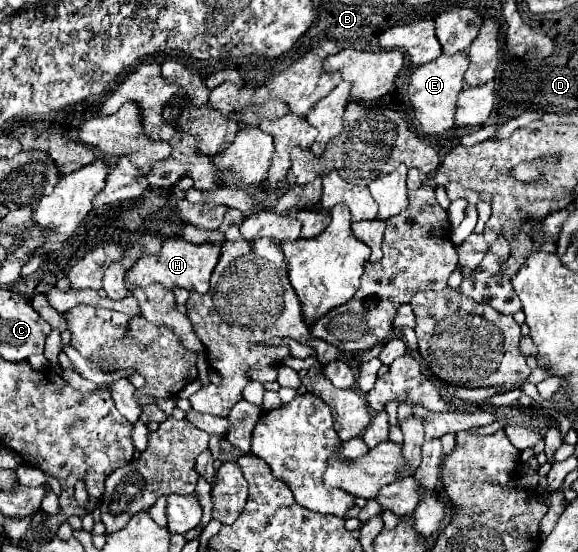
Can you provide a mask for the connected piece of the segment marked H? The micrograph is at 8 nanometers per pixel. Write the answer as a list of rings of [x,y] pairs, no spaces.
[[[168,237],[162,241],[162,249],[158,255],[144,255],[128,273],[126,273],[126,289],[132,287],[148,287],[152,283],[164,285],[168,291],[174,287],[182,287],[186,291],[206,293],[210,289],[210,275],[218,263],[220,247],[218,245],[192,245],[186,239]]]

